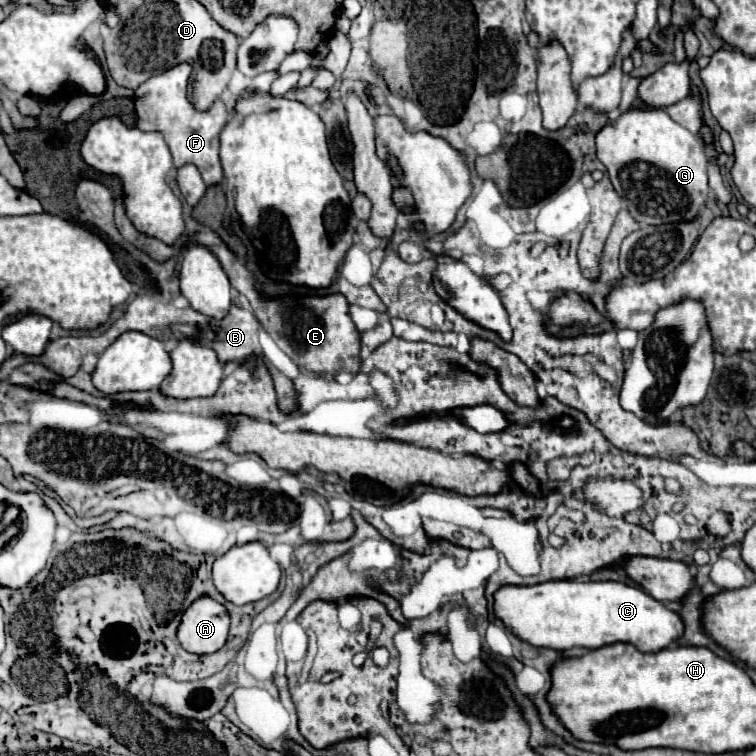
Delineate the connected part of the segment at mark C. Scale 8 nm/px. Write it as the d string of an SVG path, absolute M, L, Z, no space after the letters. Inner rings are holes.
M579 576L565 580L552 580L534 586L502 586L494 592L494 616L504 622L506 628L520 640L536 646L536 648L552 648L552 650L566 650L566 648L602 648L616 642L626 642L636 646L640 652L658 652L670 642L676 642L682 636L682 620L680 616L656 602L644 590L626 586L618 581L593 581L589 576Z

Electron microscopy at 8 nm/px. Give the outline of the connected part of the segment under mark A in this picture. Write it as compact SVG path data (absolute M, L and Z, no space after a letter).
M202 596L186 608L178 628L178 640L188 652L212 654L226 644L228 628L228 610L210 596Z

